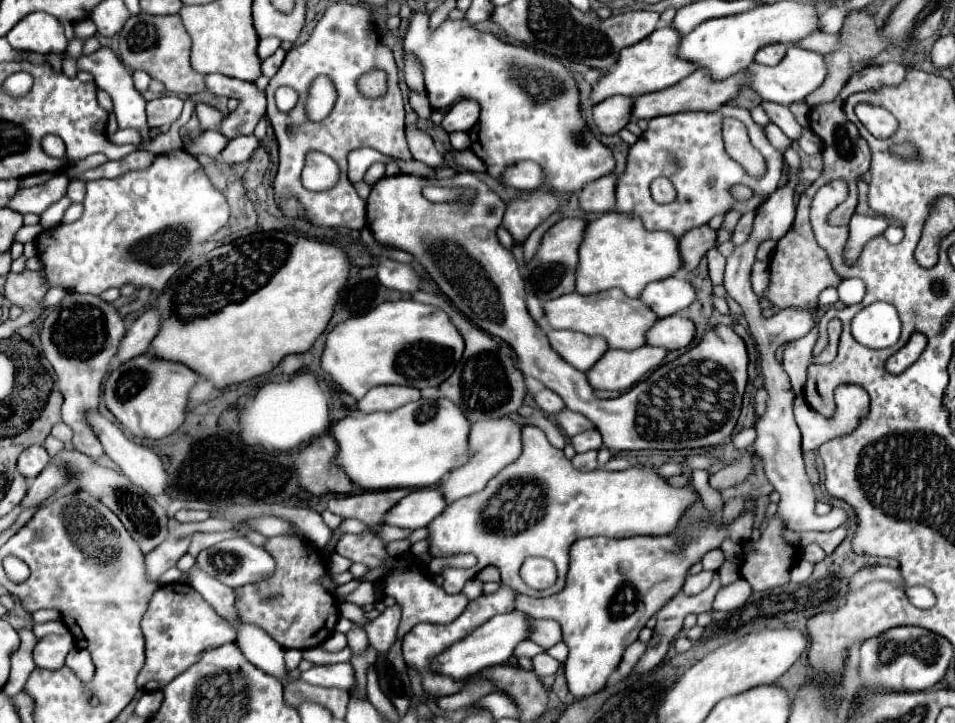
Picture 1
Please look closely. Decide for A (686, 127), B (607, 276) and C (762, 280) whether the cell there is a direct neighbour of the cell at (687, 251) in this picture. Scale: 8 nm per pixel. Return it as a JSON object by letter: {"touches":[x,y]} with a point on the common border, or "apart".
{"A":{"touches":[692,227]},"B":{"touches":[680,254]},"C":"apart"}

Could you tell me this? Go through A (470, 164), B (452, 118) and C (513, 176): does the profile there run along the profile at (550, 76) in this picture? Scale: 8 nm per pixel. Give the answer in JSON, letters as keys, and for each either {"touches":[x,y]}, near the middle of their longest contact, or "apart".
{"A":{"touches":[479,158]},"B":{"touches":[477,106]},"C":{"touches":[527,160]}}

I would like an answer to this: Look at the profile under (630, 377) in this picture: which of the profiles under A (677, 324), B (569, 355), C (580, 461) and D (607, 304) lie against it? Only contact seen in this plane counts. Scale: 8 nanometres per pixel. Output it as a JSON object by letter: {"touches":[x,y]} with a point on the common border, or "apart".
{"A":{"touches":[657,345]},"B":{"touches":[597,361]},"C":"apart","D":{"touches":[628,349]}}

